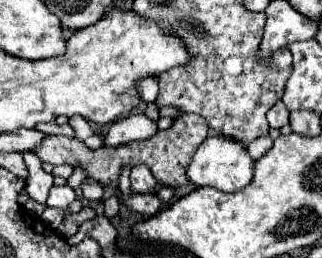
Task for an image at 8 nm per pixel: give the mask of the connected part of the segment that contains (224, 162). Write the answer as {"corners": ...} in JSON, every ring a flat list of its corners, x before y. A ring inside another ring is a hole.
{"corners":[[211,136,207,138,197,152,193,154,193,162,187,166,187,180,193,186,213,186,221,192,237,192,245,188,253,178,253,164,255,160,249,156,245,144,237,144,227,136]]}

